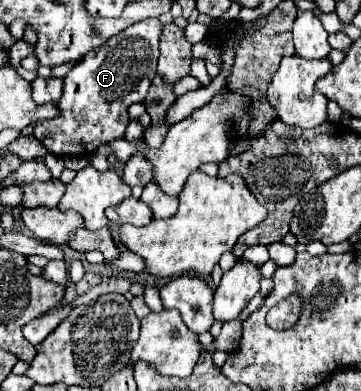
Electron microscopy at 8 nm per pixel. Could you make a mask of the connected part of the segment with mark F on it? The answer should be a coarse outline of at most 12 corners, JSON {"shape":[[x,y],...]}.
{"shape":[[135,23],[67,73],[49,153],[123,137],[153,81],[163,25]]}

